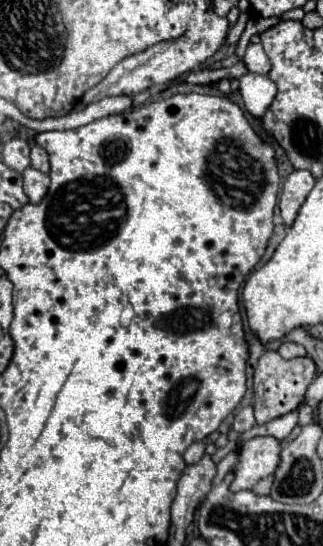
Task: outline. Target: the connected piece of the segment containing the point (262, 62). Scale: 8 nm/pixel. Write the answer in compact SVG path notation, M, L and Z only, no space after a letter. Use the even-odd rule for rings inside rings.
M248 45L248 49L246 49L246 53L244 53L244 57L242 57L242 61L244 61L244 65L246 65L246 69L250 71L250 73L268 73L268 67L270 67L270 59L266 57L266 53L264 53L264 49L262 49L262 45Z

